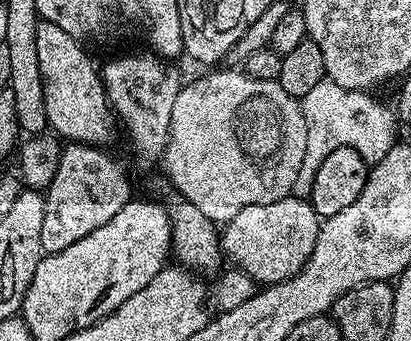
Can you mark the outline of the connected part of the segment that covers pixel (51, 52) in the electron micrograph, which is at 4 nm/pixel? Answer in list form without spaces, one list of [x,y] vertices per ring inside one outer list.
[[[38,20],[37,25],[36,54],[39,55],[48,128],[66,142],[100,146],[105,143],[101,141],[107,140],[113,133],[115,114],[109,105],[109,96],[105,94],[98,66],[93,66],[78,38],[67,35],[67,31],[55,27],[55,23],[50,21]]]

